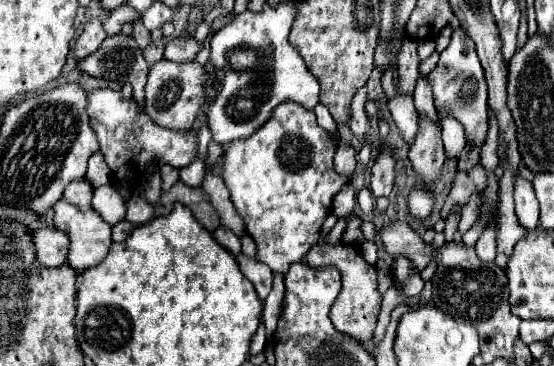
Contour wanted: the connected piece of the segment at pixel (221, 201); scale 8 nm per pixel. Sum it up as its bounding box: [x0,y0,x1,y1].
[200,172,246,238]

